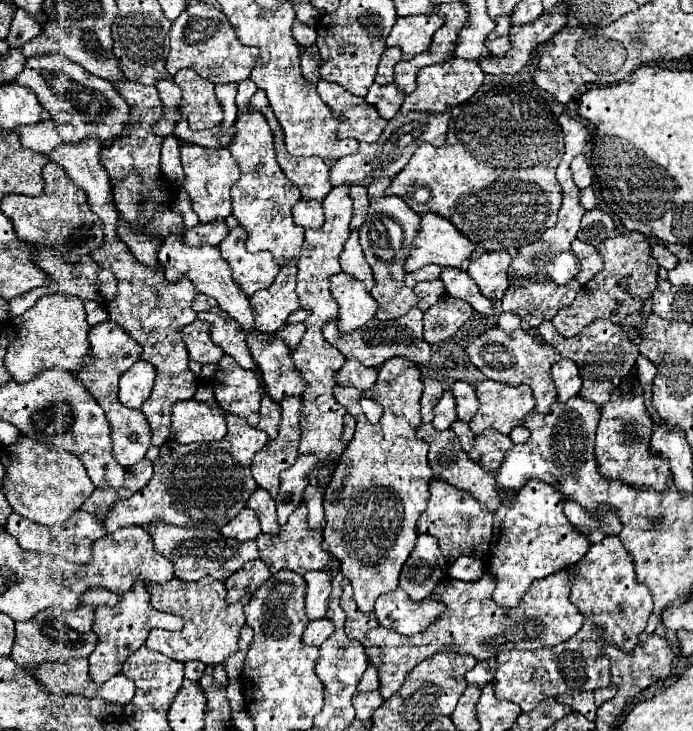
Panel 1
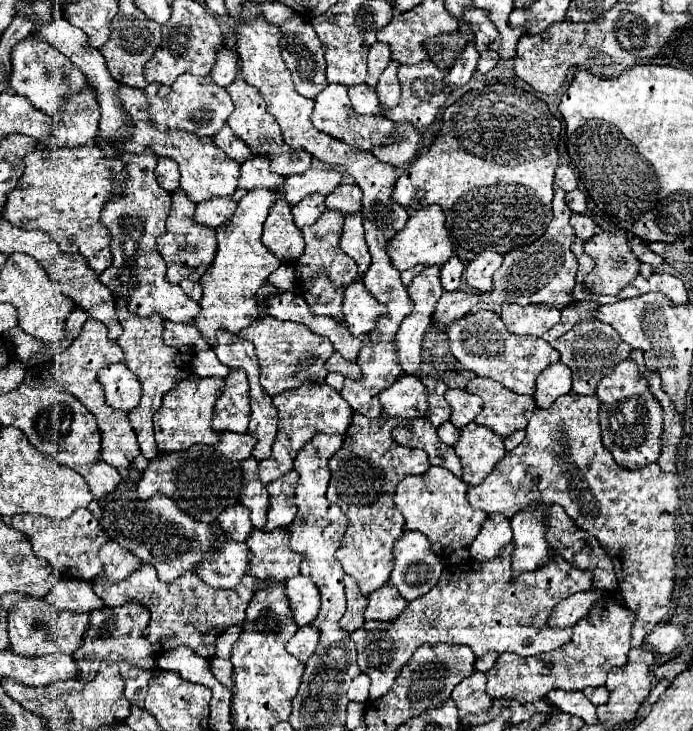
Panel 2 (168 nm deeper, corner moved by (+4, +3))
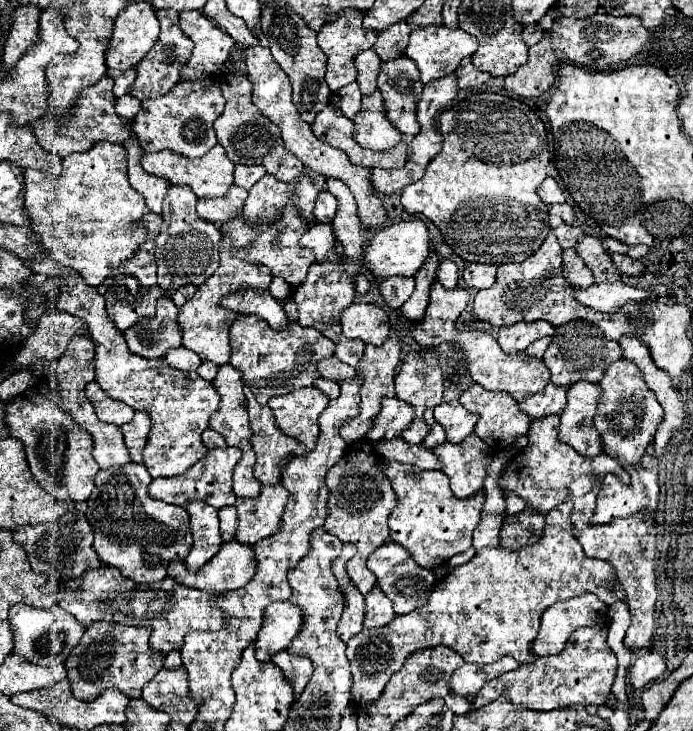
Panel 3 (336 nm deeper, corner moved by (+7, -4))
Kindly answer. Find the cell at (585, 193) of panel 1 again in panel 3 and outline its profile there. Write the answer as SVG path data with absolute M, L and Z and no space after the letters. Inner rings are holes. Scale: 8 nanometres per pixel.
M569 203L553 205L553 207L551 207L551 213L553 213L553 215L559 215L565 223L573 223L573 221L575 221L575 209L573 209L573 205L569 205Z

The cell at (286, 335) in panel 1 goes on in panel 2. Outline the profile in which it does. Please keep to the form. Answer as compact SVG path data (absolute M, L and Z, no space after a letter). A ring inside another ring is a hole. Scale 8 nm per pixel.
M270 316L258 318L252 326L238 332L240 338L252 340L260 364L260 384L268 396L276 396L284 390L300 388L308 382L320 382L328 376L324 362L334 352L334 346L328 338L314 334L308 326L298 322L282 322Z

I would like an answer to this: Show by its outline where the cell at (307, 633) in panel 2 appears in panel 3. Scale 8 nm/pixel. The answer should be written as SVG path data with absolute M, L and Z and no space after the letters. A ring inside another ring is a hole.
M283 649L283 651L275 653L273 663L277 663L283 669L283 673L287 673L287 679L293 683L295 697L297 697L297 693L301 693L301 689L305 689L311 673L313 673L313 665L311 665L309 657L293 655L293 653Z

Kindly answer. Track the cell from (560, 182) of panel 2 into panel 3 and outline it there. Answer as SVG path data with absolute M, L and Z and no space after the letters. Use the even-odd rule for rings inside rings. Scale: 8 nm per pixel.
M547 177L539 189L537 189L539 197L545 201L545 203L565 203L567 197L565 197L565 191L559 187L559 183L553 179L553 177Z

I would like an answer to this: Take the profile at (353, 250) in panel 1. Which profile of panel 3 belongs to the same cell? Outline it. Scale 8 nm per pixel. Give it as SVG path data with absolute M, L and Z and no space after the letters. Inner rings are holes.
M327 179L327 191L333 193L339 201L337 215L333 219L335 237L341 241L345 249L345 259L357 263L363 257L363 237L361 237L361 221L357 215L357 205L353 193L339 179Z

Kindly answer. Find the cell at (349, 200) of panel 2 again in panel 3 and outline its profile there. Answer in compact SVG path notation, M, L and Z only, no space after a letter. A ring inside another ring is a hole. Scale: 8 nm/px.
M321 191L319 197L317 197L317 203L315 203L315 219L317 221L333 221L337 213L337 199L329 193L329 191Z

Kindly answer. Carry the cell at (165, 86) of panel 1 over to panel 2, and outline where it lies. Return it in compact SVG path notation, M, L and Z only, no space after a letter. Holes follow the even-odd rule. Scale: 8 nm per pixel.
M120 84L120 102L124 102L124 110L128 110L128 118L132 118L132 124L134 124L132 138L128 138L128 142L124 142L124 150L144 152L146 148L150 148L156 156L172 158L174 162L178 162L178 168L182 174L180 188L184 188L188 198L192 198L192 202L196 202L196 204L202 200L210 200L210 198L218 198L218 196L230 196L236 192L236 182L240 178L240 166L234 160L230 160L224 154L224 150L220 150L212 142L212 138L196 138L194 134L180 132L180 130L160 132L158 128L154 128L150 124L148 102L146 102L144 90Z

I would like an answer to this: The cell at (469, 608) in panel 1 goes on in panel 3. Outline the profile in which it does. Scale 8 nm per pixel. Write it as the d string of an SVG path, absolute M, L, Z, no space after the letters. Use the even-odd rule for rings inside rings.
M557 505L557 509L547 513L545 521L545 533L537 545L521 547L517 551L505 549L505 547L489 547L481 549L469 563L457 567L451 571L447 577L439 579L427 605L421 609L415 609L407 615L395 617L389 625L385 627L371 627L363 629L357 633L353 639L347 641L347 659L351 663L351 673L353 673L353 687L351 687L351 699L357 705L365 705L371 701L377 701L377 697L383 693L387 681L401 669L401 665L407 661L411 653L417 649L429 649L437 645L445 645L453 651L457 651L467 663L477 663L477 665L487 665L493 663L505 655L513 657L521 665L535 663L539 657L533 653L533 643L537 637L539 629L539 617L543 611L565 599L573 599L577 595L593 593L601 597L607 605L625 599L625 591L621 589L621 583L615 579L613 567L601 559L591 559L583 553L581 543L573 537L571 531L571 505Z

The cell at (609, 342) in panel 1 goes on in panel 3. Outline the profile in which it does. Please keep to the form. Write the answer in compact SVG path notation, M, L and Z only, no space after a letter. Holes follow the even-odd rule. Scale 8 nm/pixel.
M569 321L561 327L557 327L557 335L549 343L543 361L551 371L551 381L557 385L573 385L577 381L589 381L589 383L599 383L601 377L605 375L605 369L613 363L623 359L623 351L617 341L607 341L603 333L595 327L589 325L587 321Z

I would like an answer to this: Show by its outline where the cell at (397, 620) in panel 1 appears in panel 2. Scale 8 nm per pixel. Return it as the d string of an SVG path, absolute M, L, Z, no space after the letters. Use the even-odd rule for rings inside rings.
M390 582L384 584L382 588L378 588L368 602L368 608L364 610L364 618L366 620L382 620L382 622L392 622L400 616L400 612L404 610L406 602L400 596L400 592L396 590L396 586L392 586Z

